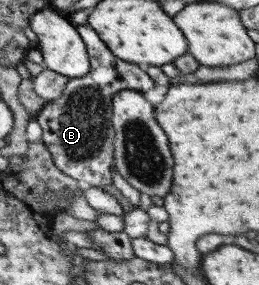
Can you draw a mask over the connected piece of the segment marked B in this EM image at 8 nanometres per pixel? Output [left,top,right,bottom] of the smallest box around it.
[35,25,154,186]

